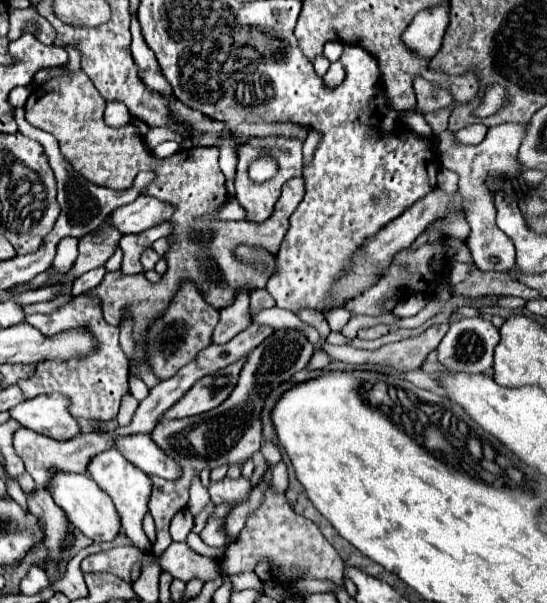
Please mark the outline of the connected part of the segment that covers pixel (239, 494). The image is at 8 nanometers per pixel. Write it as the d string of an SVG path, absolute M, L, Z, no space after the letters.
M225 476L225 478L209 484L209 494L211 494L211 500L215 504L221 504L221 502L241 502L241 500L247 498L249 492L251 492L251 484L245 478L231 480L231 478Z

